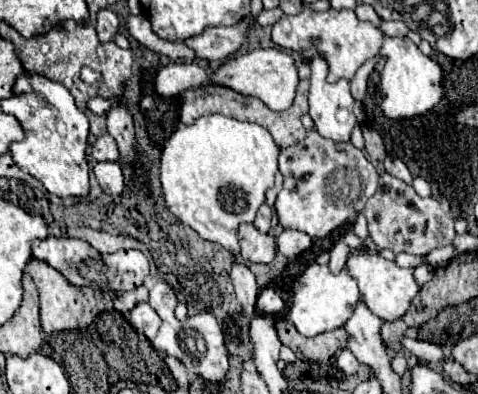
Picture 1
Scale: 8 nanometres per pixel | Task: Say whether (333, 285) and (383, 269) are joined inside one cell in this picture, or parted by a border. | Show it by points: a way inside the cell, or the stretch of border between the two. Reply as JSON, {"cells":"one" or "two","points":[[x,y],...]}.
{"cells":"two","points":[[345,267],[347,267],[348,274],[350,276],[353,276],[355,278],[355,281],[357,281],[357,285],[361,294],[361,303]]}

